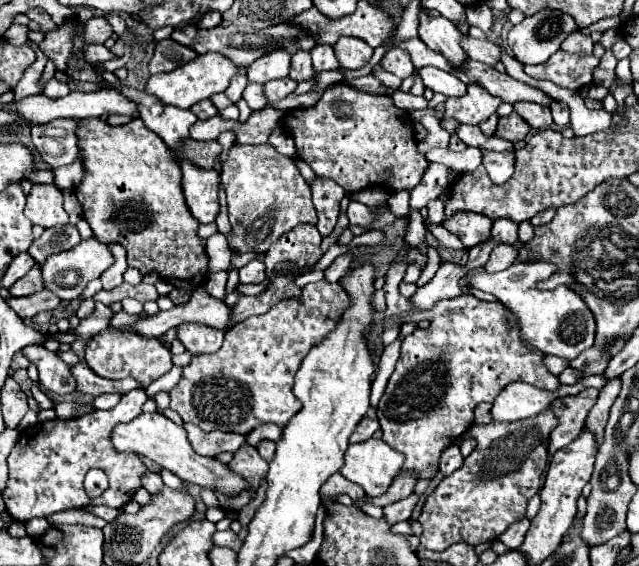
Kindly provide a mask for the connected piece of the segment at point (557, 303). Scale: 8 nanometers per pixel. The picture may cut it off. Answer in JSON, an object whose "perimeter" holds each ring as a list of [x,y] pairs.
{"perimeter":[[[515,261],[511,267],[507,267],[501,273],[485,273],[475,271],[467,279],[467,285],[473,289],[481,289],[485,293],[495,295],[501,303],[505,303],[519,319],[521,327],[521,337],[541,349],[547,355],[557,355],[563,359],[575,359],[581,351],[591,347],[595,343],[595,317],[587,303],[577,295],[575,291],[569,291],[569,287],[555,287],[551,291],[541,291],[537,289],[539,281],[547,281],[557,267],[549,261],[539,261],[539,263],[521,263]]]}

